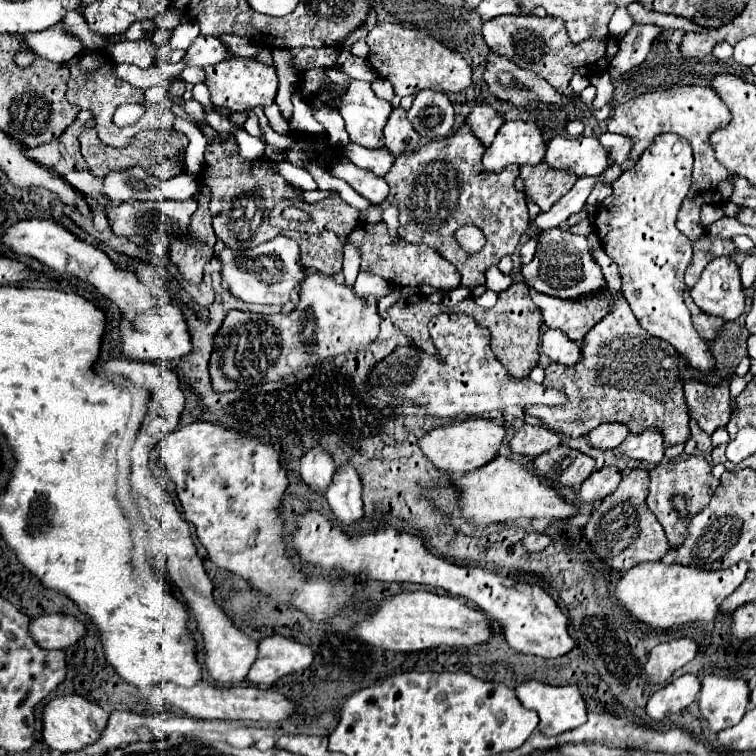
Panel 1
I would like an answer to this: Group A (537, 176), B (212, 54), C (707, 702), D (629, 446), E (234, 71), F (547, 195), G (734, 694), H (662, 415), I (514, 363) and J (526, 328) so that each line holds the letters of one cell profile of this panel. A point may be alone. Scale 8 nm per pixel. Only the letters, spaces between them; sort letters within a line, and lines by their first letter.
A F
B
C G
D
E
H
I J

